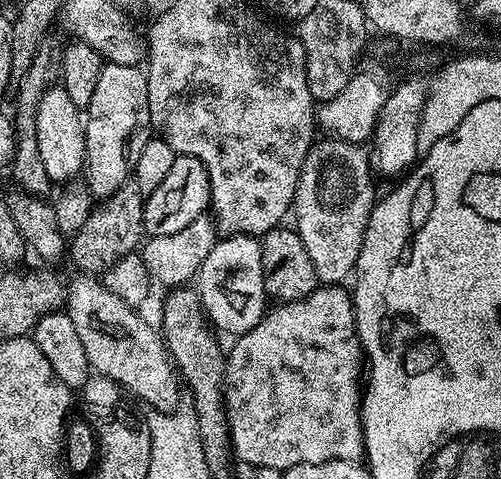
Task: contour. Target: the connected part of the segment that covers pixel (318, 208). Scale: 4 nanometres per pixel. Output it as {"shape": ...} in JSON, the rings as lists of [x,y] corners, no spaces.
{"shape":[[[336,138],[312,143],[305,154],[305,162],[299,171],[299,181],[295,190],[293,205],[293,227],[299,233],[301,242],[313,262],[315,279],[323,286],[339,286],[343,279],[355,272],[355,263],[361,254],[361,242],[367,229],[367,219],[371,217],[371,209],[377,199],[375,184],[371,181],[373,169],[366,147],[351,144],[349,141]]]}

